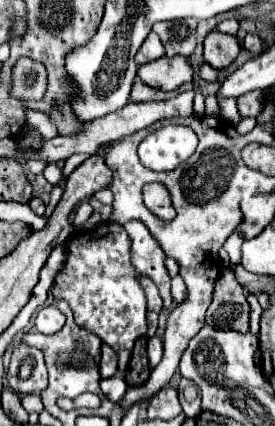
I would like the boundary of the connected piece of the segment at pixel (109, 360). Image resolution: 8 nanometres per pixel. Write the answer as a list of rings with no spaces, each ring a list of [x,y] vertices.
[[[103,346],[103,356],[99,362],[99,370],[103,374],[103,378],[111,378],[117,374],[117,352],[111,346]]]

